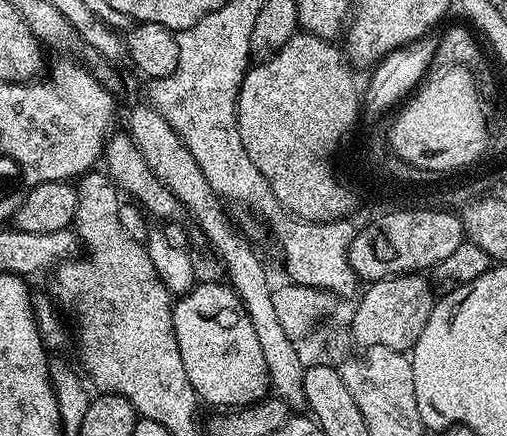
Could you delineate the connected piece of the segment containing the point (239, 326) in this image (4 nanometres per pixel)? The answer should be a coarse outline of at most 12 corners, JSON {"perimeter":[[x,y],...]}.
{"perimeter":[[234,288],[174,301],[185,375],[204,405],[269,392],[257,333]]}

